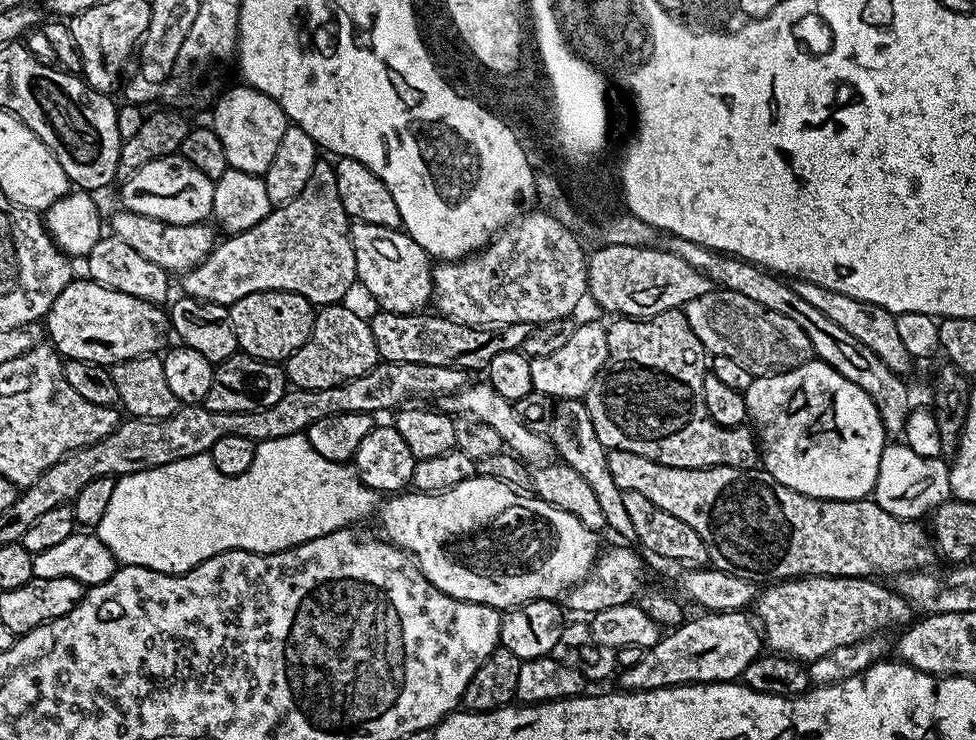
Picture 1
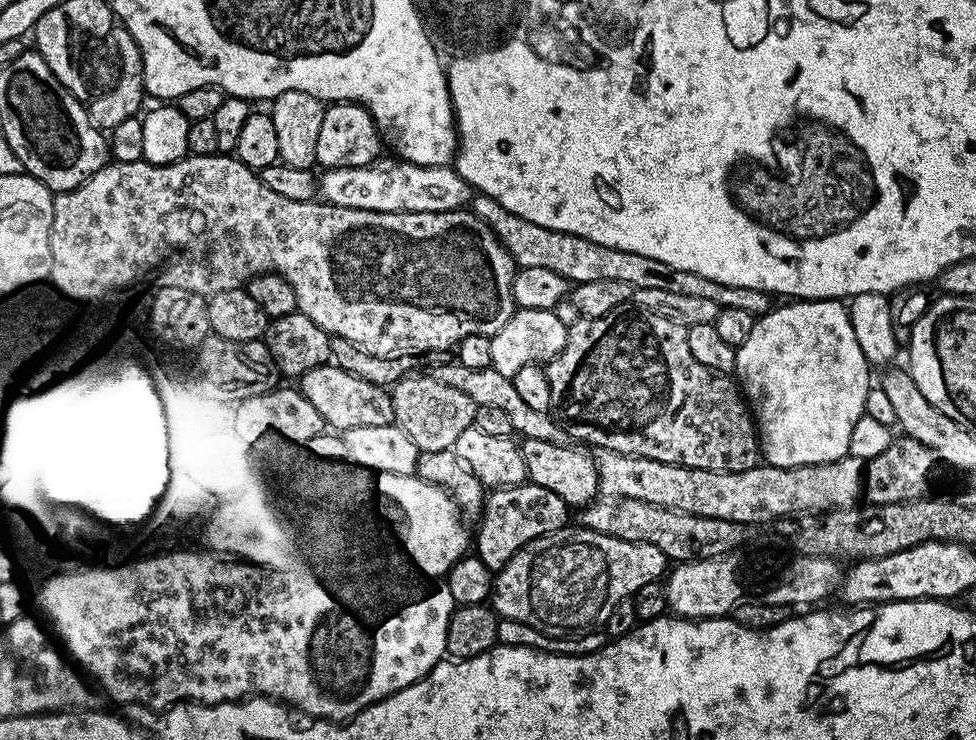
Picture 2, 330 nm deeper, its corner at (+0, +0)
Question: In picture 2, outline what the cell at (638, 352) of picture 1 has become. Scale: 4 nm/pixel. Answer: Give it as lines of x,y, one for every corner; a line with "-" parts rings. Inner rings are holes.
635,306
622,307
617,312
611,312
602,318
575,320
568,329
567,346
564,347
562,354
557,356
546,368
554,401
554,412
569,437
581,445
591,446
596,450
614,450
618,454
650,458
654,462
681,464
687,468
697,468
698,470
741,472
757,467
762,460
762,444
758,439
758,429
753,413
750,411
749,405
742,402
737,381
731,375
717,374
706,370
706,366
702,366
702,362
696,361
694,354
690,354
690,346
686,342
687,333
687,328
683,328
681,324
670,322
670,318
658,318
658,314
650,314

